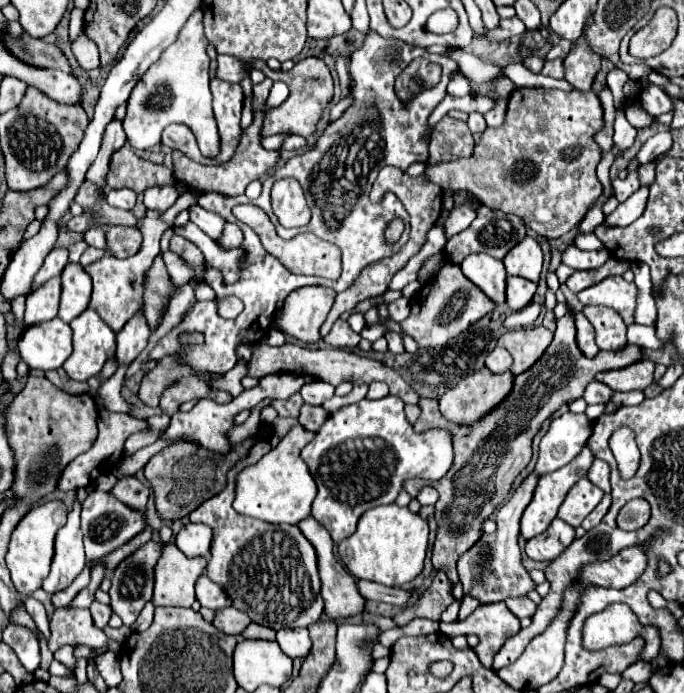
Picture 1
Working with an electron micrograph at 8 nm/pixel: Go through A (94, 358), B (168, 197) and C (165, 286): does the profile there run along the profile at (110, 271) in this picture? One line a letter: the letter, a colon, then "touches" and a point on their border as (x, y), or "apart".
A: touches (102, 319)
B: touches (155, 209)
C: touches (143, 280)

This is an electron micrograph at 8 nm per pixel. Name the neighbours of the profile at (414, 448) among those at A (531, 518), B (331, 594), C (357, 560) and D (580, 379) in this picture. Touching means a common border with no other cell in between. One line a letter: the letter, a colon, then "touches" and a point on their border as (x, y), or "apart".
A: apart
B: touches (324, 527)
C: touches (359, 519)
D: touches (452, 449)

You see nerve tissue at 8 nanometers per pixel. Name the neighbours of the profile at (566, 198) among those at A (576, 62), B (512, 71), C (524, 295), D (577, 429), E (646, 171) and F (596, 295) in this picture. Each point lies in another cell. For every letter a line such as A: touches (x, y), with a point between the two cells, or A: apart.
A: touches (582, 90)
B: touches (546, 87)
C: apart
D: apart
E: apart
F: apart

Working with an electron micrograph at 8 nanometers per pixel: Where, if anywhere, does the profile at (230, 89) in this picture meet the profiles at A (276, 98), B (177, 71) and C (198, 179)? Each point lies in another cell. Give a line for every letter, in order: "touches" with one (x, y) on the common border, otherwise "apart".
A: apart
B: touches (212, 101)
C: touches (233, 153)

